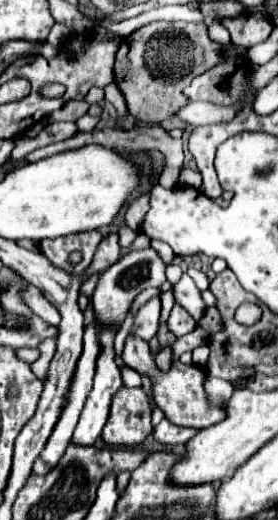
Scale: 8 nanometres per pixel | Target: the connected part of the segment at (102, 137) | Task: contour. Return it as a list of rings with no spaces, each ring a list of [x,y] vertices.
[[[155,124],[155,126],[135,126],[133,130],[121,130],[121,128],[103,128],[103,130],[93,130],[93,132],[79,132],[75,134],[73,138],[69,140],[63,140],[63,142],[57,142],[57,144],[49,144],[45,148],[39,148],[35,152],[31,152],[27,156],[29,162],[37,162],[37,160],[43,160],[43,158],[49,158],[53,154],[59,154],[59,152],[65,152],[65,150],[75,150],[75,148],[81,148],[85,144],[101,144],[101,146],[107,146],[111,150],[117,150],[121,154],[127,154],[127,152],[139,152],[139,150],[159,150],[163,152],[165,156],[166,166],[159,177],[159,183],[166,188],[173,188],[175,184],[178,184],[179,170],[183,166],[183,158],[181,158],[181,140],[177,138],[171,138],[169,132],[161,126],[161,124]]]

